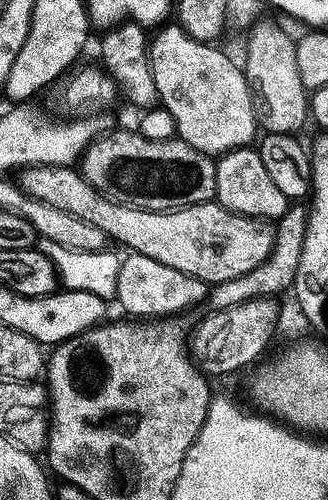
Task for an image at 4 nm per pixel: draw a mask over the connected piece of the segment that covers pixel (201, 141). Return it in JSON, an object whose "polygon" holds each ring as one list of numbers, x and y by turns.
{"polygon":[[167,24,155,33,158,34,153,34,149,42,152,75,155,77,158,101,161,108,167,109,172,115,178,128,179,140,215,159,233,150,253,146,260,131,260,121,257,116,256,99,247,82,245,70,239,64,237,66,224,52,216,49,217,46,192,39,182,30,181,24]]}

